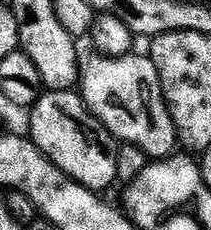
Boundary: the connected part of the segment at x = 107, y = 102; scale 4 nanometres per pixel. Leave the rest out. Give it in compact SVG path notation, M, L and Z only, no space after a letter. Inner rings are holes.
M94 51L88 52L89 55L86 58L84 56L79 62L79 75L78 75L78 88L81 90L81 96L84 104L87 105L87 110L93 114L104 125L107 130L110 131L111 136L115 138L116 142L132 145L133 147L141 147L141 151L145 151L145 155L149 159L167 159L172 156L171 153L174 149L177 149L177 134L175 131L175 124L171 119L171 113L167 110L167 101L163 98L163 88L159 83L159 76L157 75L157 67L151 61L150 56L143 55L143 57L135 57L136 55L128 55L126 57L105 57L101 53Z

